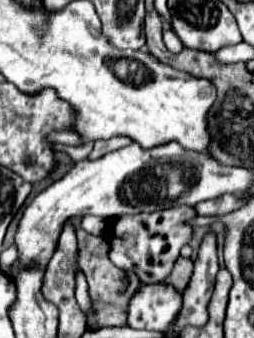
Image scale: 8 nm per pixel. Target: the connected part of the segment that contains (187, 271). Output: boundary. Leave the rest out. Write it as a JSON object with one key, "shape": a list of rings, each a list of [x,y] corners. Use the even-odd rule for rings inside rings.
{"shape":[[[179,257],[173,265],[173,271],[169,273],[169,277],[163,283],[173,285],[179,293],[183,294],[191,275],[193,275],[193,261],[187,259],[187,257]]]}

